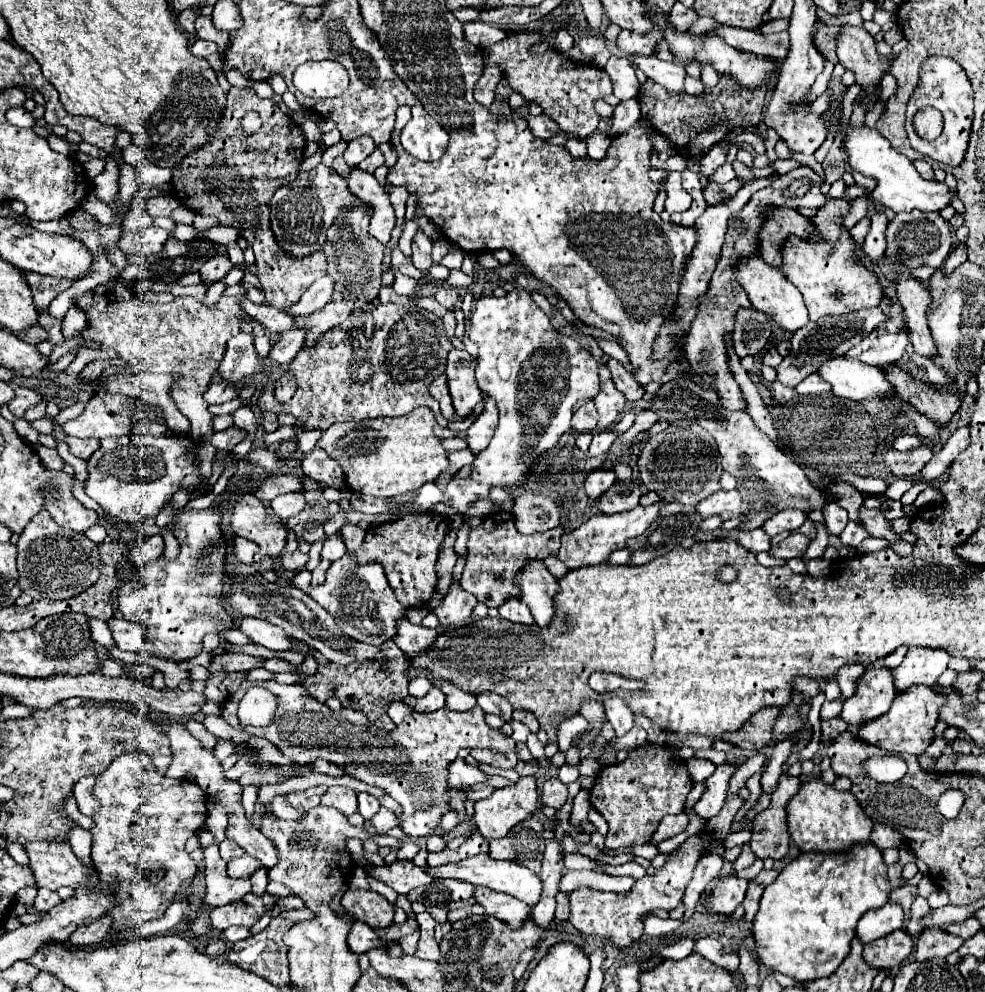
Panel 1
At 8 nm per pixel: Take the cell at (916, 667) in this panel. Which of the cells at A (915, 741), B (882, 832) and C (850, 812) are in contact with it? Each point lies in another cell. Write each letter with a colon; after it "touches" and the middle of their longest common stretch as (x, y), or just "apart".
A: touches (915, 684)
B: apart
C: apart

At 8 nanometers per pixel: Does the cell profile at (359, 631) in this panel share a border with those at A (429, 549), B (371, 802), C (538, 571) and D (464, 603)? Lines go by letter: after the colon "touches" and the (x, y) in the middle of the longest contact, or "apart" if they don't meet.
A: touches (383, 571)
B: apart
C: apart
D: apart

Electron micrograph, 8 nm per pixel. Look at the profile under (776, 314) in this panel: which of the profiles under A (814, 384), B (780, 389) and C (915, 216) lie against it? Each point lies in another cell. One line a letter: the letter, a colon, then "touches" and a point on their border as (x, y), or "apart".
A: apart
B: apart
C: apart

